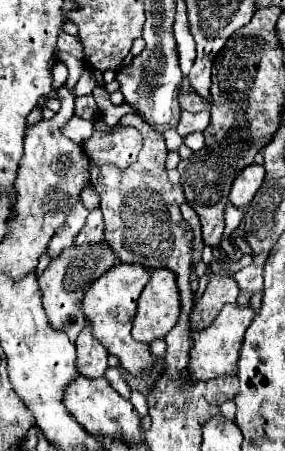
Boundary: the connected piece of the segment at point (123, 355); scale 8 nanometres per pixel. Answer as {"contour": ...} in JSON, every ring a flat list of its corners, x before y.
{"contour":[[115,264,113,268,109,268,87,292,83,298,83,312,87,316,87,320,93,326,93,334,95,338,111,352,119,358,121,366,131,374,131,376,139,376,141,372,147,372,153,368,153,354,149,350,149,344,137,342,131,336,131,320,137,308,137,298,141,294,141,290,145,288,145,284,149,282,149,268,145,266,135,266,135,264]]}

